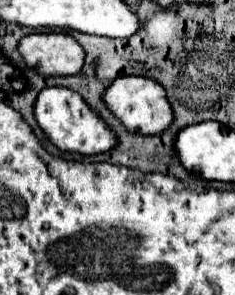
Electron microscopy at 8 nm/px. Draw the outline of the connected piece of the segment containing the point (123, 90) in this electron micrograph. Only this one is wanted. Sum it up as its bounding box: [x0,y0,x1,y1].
[104,77,174,135]

